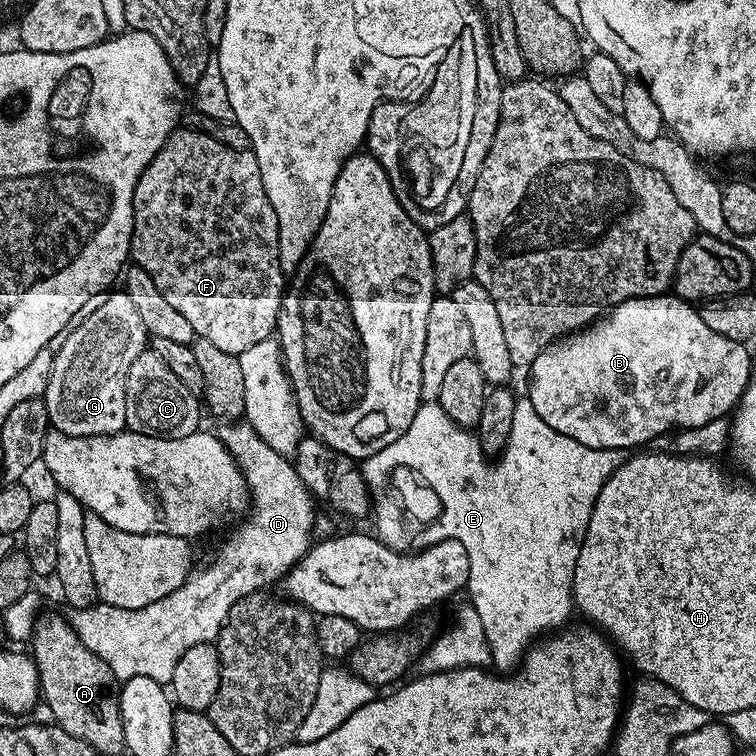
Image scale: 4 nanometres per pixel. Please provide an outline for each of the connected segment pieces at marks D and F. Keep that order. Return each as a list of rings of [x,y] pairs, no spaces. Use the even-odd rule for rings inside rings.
[[[224,422],[219,427],[218,439],[226,446],[228,455],[236,460],[238,471],[244,475],[246,492],[251,504],[250,515],[247,517],[249,520],[221,546],[216,561],[206,565],[201,572],[193,571],[188,580],[182,582],[178,590],[166,594],[166,598],[158,598],[158,602],[139,607],[138,610],[126,610],[125,607],[112,607],[98,602],[90,607],[69,611],[68,621],[72,629],[88,650],[93,650],[110,666],[117,681],[123,682],[132,677],[148,677],[165,686],[169,685],[179,659],[191,646],[213,643],[219,636],[234,602],[248,594],[267,589],[270,586],[267,584],[274,583],[276,579],[277,583],[287,576],[289,570],[299,564],[314,543],[312,523],[316,520],[316,508],[312,505],[314,500],[307,486],[296,472],[295,463],[287,455],[271,448],[247,422]]]
[[[177,127],[175,132],[168,135],[168,141],[154,154],[150,166],[142,170],[136,183],[134,198],[132,199],[132,251],[131,259],[135,267],[146,270],[150,278],[154,278],[154,286],[184,315],[186,322],[195,330],[199,339],[214,342],[230,354],[239,356],[240,352],[249,350],[250,346],[257,345],[263,339],[271,337],[276,331],[276,319],[280,313],[280,304],[284,300],[286,291],[286,274],[280,269],[280,251],[278,250],[278,214],[274,214],[274,206],[270,206],[270,198],[266,198],[266,190],[262,186],[262,170],[258,166],[258,158],[250,150],[230,149],[222,142],[216,141],[210,134],[199,132],[196,129]]]

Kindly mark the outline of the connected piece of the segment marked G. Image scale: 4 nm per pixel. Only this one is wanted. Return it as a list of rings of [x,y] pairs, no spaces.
[[[123,290],[109,291],[99,303],[83,319],[73,323],[67,335],[59,341],[60,349],[55,349],[49,385],[46,386],[42,397],[48,411],[49,425],[70,438],[74,436],[107,438],[113,436],[115,432],[125,431],[126,374],[130,374],[134,358],[138,358],[138,354],[146,351],[146,345],[150,340],[146,326],[142,326],[142,317],[138,315],[138,309]]]

